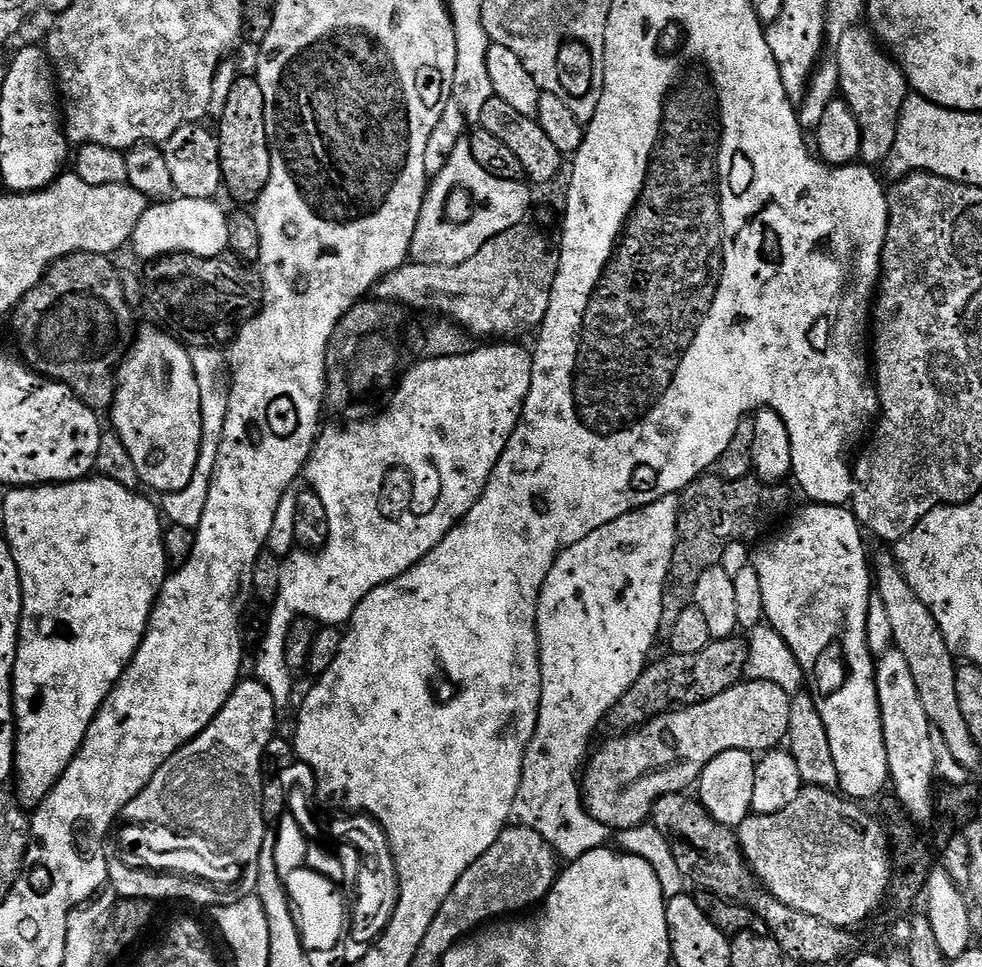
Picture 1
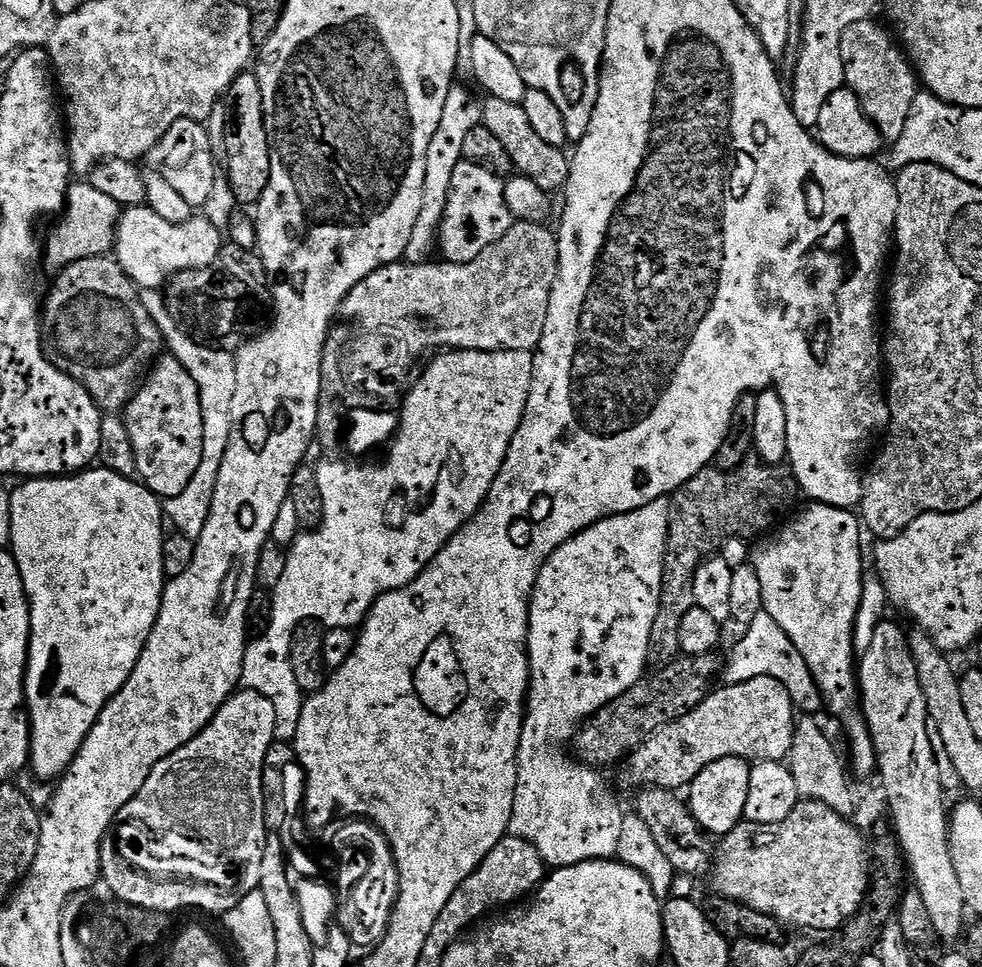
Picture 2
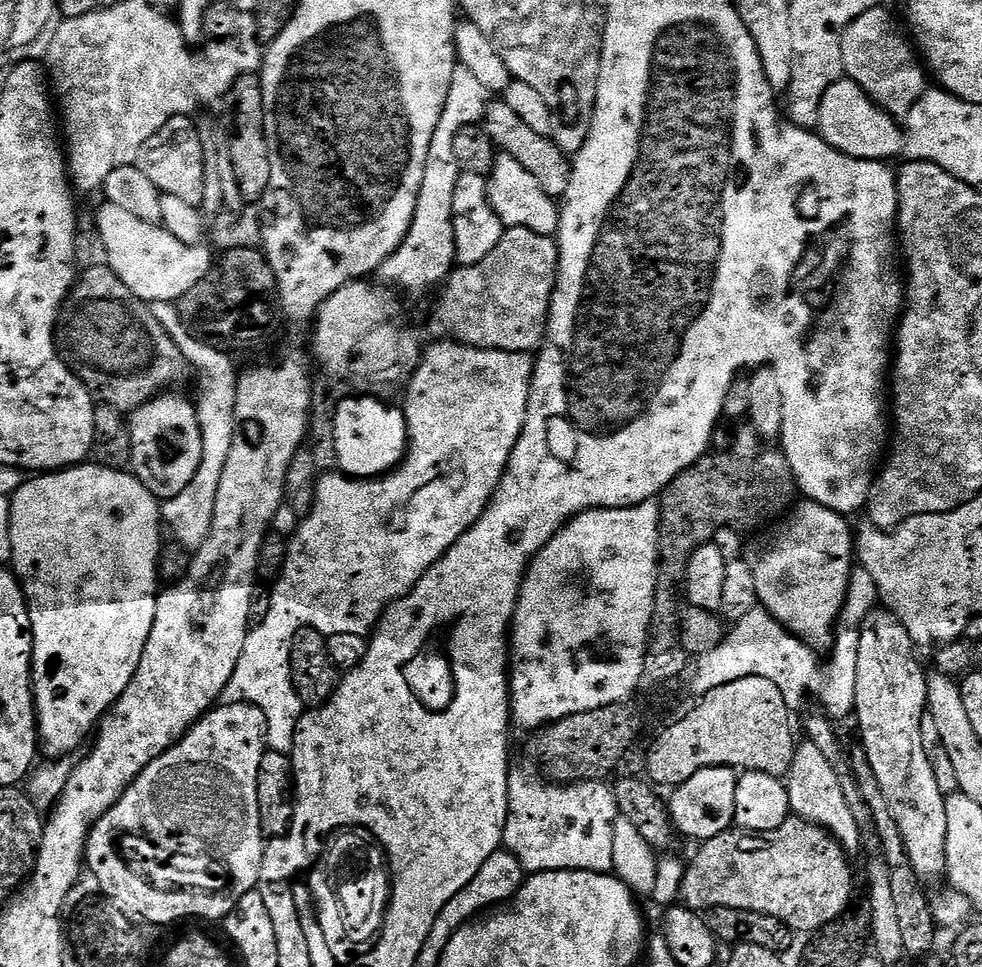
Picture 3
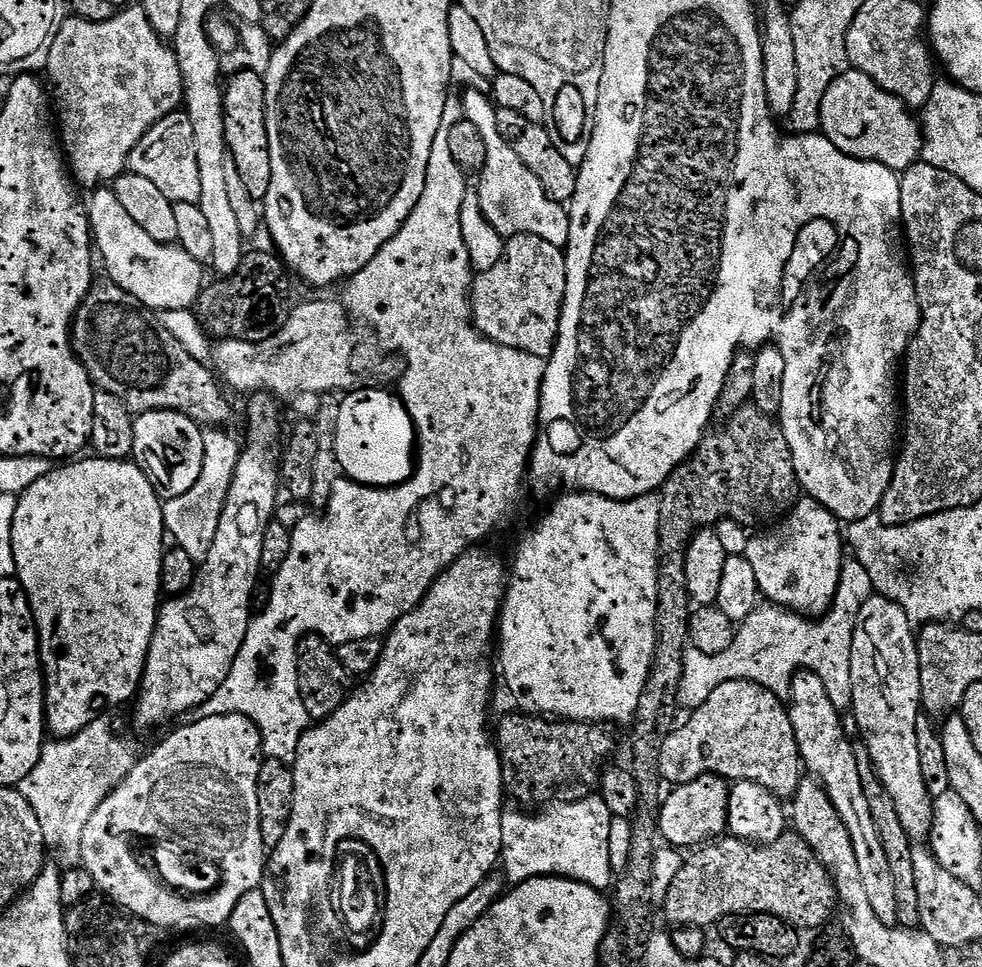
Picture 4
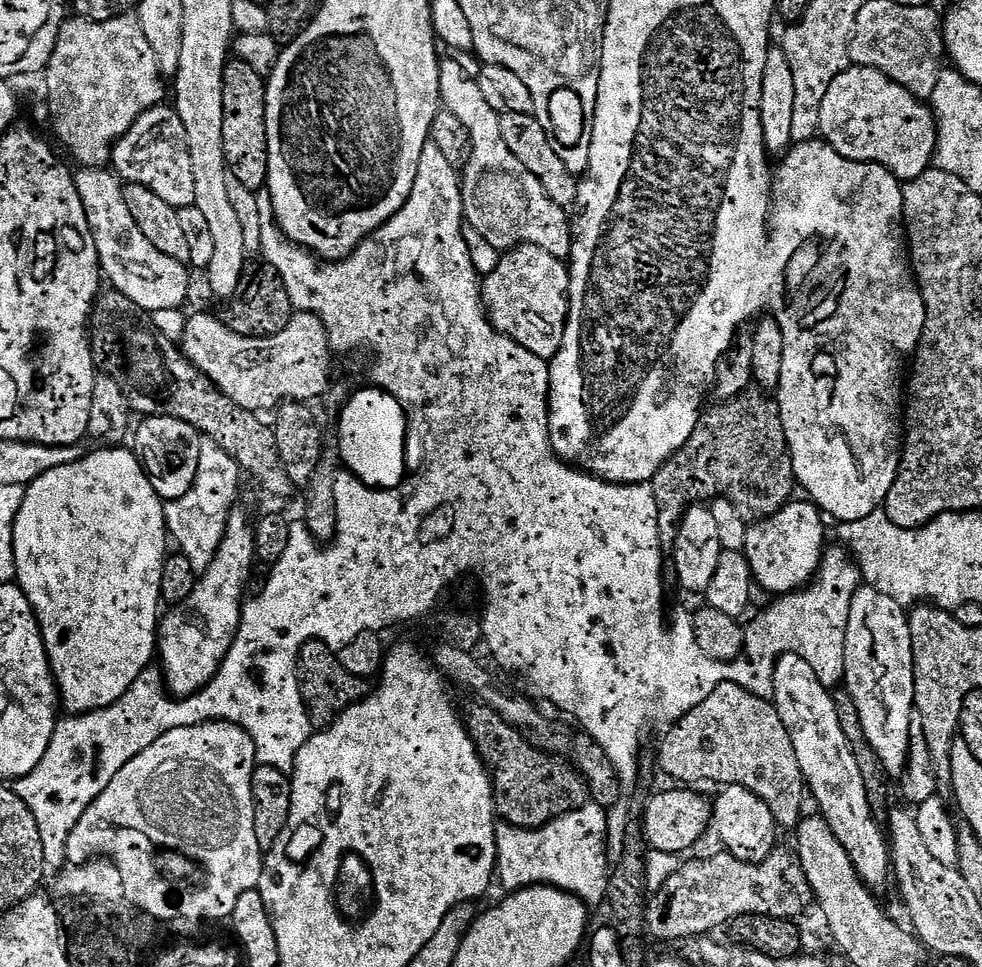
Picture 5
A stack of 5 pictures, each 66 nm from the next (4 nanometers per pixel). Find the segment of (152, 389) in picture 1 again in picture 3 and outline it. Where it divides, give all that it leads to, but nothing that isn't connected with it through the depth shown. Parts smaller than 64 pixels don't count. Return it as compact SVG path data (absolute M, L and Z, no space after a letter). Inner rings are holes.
M169 390L155 396L131 413L128 420L132 439L131 471L161 502L182 494L182 490L190 486L194 474L198 474L198 466L206 447L202 442L196 404L176 394Z

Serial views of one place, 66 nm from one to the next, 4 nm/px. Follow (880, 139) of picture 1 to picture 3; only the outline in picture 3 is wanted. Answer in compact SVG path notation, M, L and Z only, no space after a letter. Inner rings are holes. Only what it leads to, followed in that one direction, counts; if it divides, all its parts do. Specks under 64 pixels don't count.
M884 6L871 8L866 10L866 14L854 18L854 22L850 22L850 26L842 34L842 66L845 77L853 80L858 86L862 86L865 94L882 111L889 112L893 118L907 118L914 102L918 102L918 98L926 91L926 83L924 84L926 68L918 59L917 49L910 43L902 24L902 29L900 29L899 22L887 12L886 8Z

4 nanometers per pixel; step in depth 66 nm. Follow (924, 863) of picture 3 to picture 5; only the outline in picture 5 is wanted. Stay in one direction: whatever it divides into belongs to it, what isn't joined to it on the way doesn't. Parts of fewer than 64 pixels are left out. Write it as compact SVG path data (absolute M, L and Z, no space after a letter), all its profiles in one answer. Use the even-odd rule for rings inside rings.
M862 586L858 590L858 594L854 594L854 602L850 606L850 618L846 626L846 646L844 647L844 678L843 687L847 689L849 695L852 696L854 705L858 708L858 715L862 722L862 729L866 734L866 741L873 747L874 754L880 760L881 766L889 777L903 777L906 769L910 764L908 758L908 747L912 744L912 732L914 736L914 713L916 710L916 699L914 698L914 650L912 649L912 635L910 634L910 626L908 625L909 613L906 611L905 605L894 602L894 598L890 598L886 594L882 594L878 589L871 586Z

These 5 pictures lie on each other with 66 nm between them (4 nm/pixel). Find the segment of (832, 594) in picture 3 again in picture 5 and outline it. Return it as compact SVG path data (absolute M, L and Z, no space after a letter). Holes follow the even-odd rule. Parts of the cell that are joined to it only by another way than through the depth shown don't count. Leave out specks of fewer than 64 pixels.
M799 498L793 499L785 508L778 510L778 514L774 514L765 520L755 521L749 527L752 529L745 534L744 545L742 545L744 557L748 560L748 565L752 571L753 581L759 587L761 584L768 592L776 592L772 594L799 592L801 588L809 587L819 573L820 561L824 559L826 551L824 523L826 520L820 509L804 498L801 500Z

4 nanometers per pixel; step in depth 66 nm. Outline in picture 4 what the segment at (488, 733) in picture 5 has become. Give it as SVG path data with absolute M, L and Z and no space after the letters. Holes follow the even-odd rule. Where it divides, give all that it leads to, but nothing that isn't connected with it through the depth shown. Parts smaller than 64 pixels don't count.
M515 714L516 716L504 716L500 720L500 725L494 728L494 743L496 751L500 753L500 765L504 775L504 786L509 797L517 800L517 805L532 806L528 804L540 804L536 806L551 806L557 802L562 804L575 804L577 800L593 795L599 789L602 769L605 767L608 755L612 752L612 736L607 732L605 725L600 722L557 722L552 718L537 718L532 714Z

